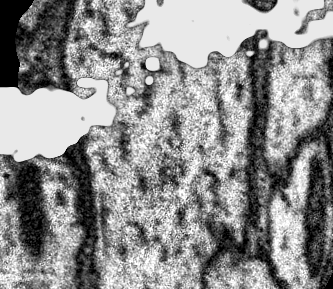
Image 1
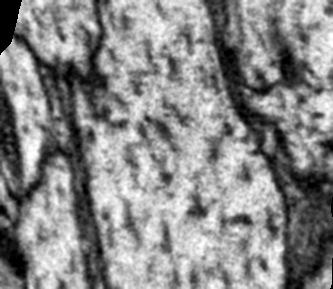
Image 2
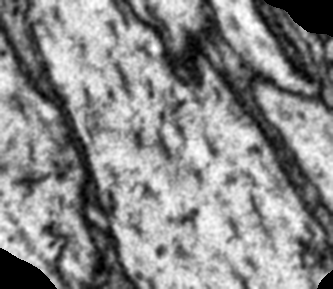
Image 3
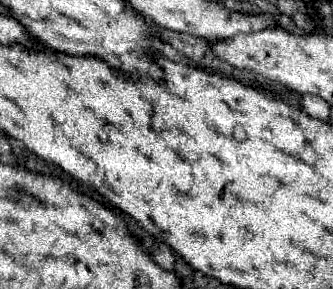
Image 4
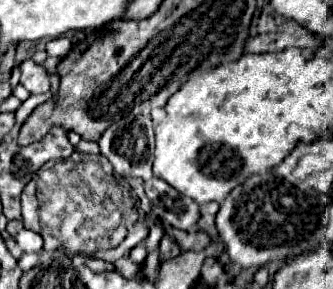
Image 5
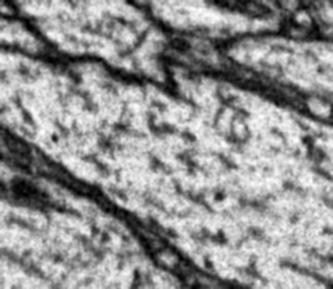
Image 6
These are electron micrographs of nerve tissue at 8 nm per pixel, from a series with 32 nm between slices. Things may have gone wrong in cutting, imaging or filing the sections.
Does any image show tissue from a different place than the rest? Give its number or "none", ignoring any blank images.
5

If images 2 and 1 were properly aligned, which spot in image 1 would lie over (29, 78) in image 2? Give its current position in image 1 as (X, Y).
(281, 241)

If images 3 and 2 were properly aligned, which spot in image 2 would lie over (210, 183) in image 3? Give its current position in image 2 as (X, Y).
(160, 202)

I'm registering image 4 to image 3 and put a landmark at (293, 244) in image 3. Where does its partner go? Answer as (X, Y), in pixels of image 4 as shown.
(327, 157)

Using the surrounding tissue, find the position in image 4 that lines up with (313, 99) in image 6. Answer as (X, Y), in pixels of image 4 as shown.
(313, 99)

